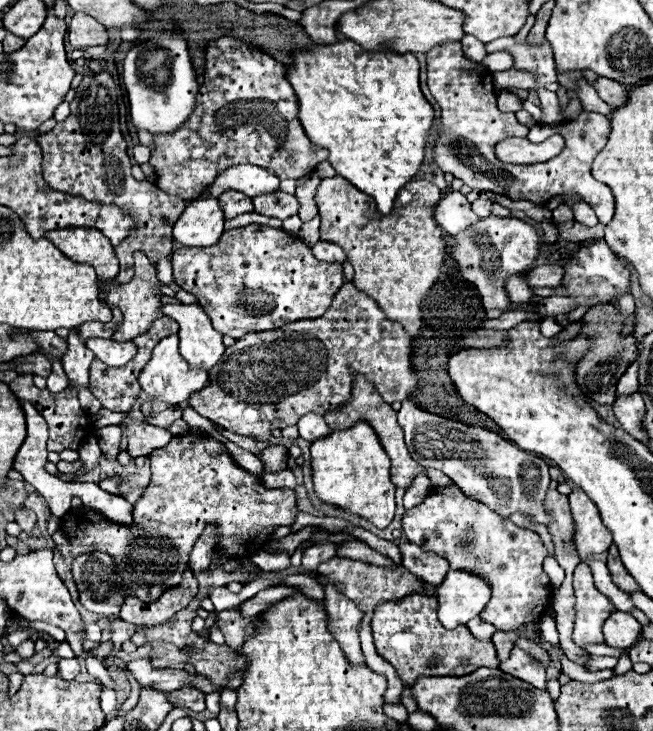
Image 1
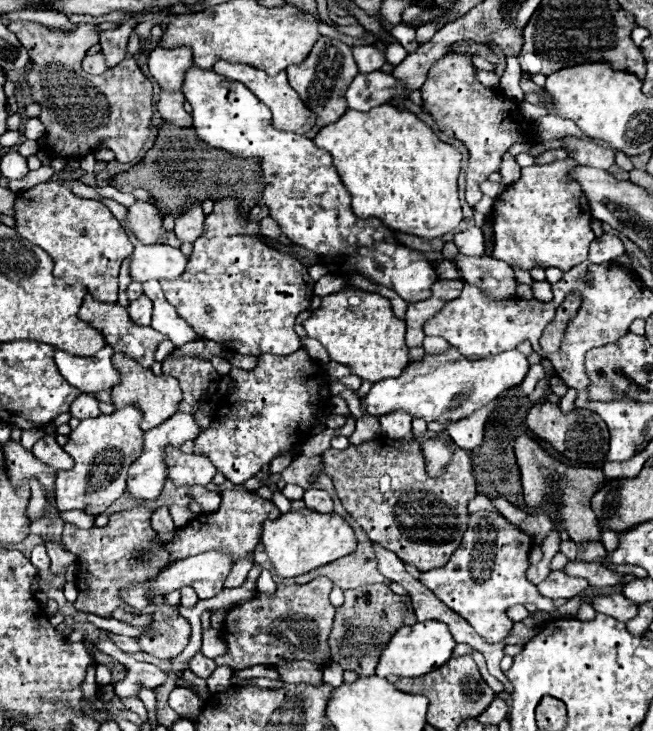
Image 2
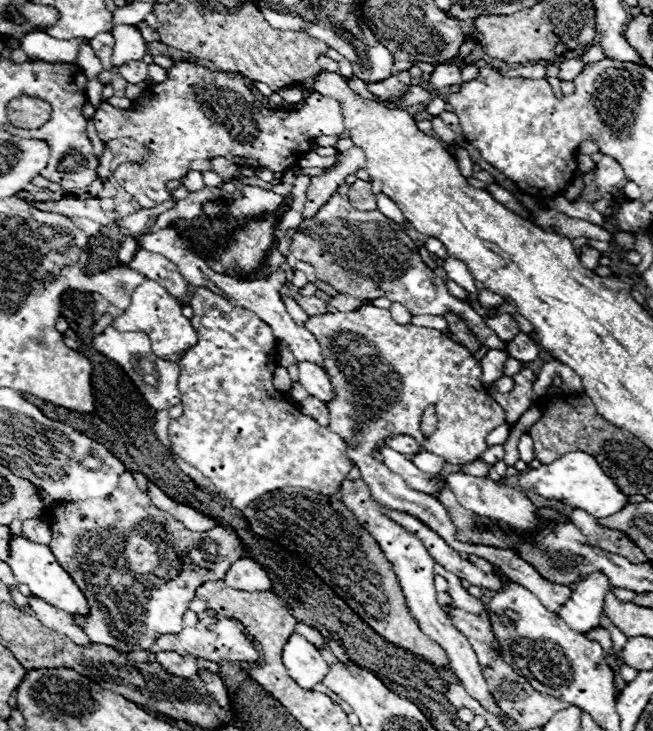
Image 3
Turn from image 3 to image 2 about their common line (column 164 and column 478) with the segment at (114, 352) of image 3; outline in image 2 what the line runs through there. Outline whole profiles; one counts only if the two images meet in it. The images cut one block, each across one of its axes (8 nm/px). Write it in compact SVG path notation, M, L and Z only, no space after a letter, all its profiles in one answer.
M450 348L446 354L424 356L422 362L408 364L398 378L376 382L364 396L364 406L372 416L384 416L392 410L406 410L426 422L456 422L468 418L490 400L496 400L502 392L520 386L528 370L528 358L518 350L470 362L456 348Z

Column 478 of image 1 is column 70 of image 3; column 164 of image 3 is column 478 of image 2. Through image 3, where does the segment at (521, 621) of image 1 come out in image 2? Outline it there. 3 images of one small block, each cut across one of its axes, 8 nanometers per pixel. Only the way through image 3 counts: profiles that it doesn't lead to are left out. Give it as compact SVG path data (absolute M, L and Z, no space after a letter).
M476 512L470 516L462 544L452 554L450 562L442 568L422 572L420 582L428 586L448 608L458 612L486 642L496 644L512 630L512 620L506 616L506 608L529 603L549 613L557 609L552 599L540 596L536 586L526 580L530 548L530 538L504 516L494 512Z

